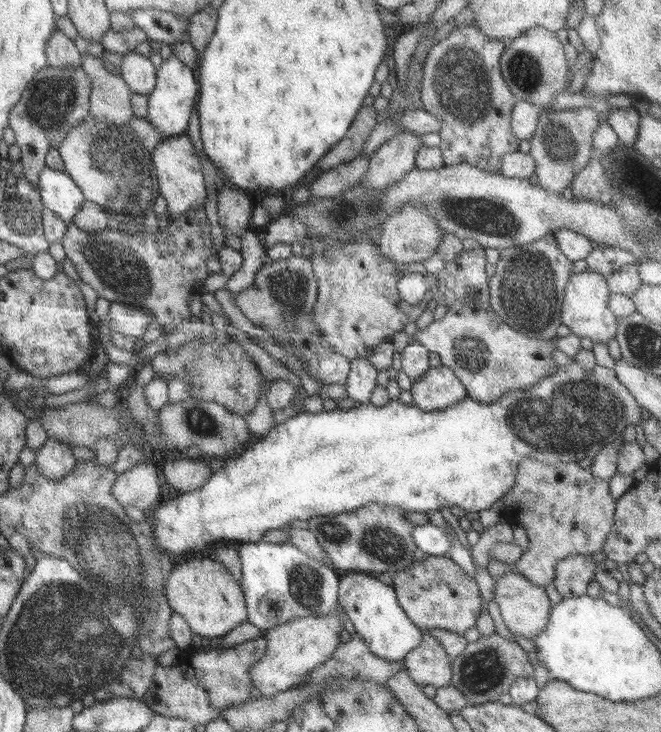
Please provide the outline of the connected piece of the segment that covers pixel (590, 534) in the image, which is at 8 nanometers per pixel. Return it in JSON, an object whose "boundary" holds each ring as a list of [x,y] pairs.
{"boundary":[[[527,458],[519,464],[516,482],[513,489],[502,498],[508,510],[516,510],[516,518],[526,529],[529,548],[523,552],[522,557],[516,562],[502,562],[502,560],[489,559],[488,572],[496,580],[506,571],[522,573],[526,579],[536,583],[538,586],[548,585],[556,576],[558,562],[574,555],[593,555],[601,551],[607,542],[610,532],[613,530],[614,518],[616,517],[617,500],[610,495],[609,482],[595,476],[590,468],[580,467],[579,461],[560,462],[549,466],[536,459]]]}

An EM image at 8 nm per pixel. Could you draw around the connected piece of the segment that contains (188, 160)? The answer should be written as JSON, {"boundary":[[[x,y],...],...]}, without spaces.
{"boundary":[[[172,135],[166,140],[161,140],[154,149],[153,159],[158,177],[158,192],[166,201],[170,220],[202,208],[202,204],[207,200],[206,184],[200,158],[194,152],[192,140],[182,135]]]}

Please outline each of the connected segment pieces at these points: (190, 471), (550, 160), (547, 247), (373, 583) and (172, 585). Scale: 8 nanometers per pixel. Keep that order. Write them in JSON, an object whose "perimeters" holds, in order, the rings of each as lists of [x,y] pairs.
{"perimeters":[[[[196,458],[170,460],[164,462],[164,478],[177,492],[192,492],[207,484],[211,470]]],[[[590,107],[574,110],[547,110],[539,114],[538,124],[530,142],[530,155],[535,160],[534,176],[547,191],[562,195],[572,179],[594,158],[593,134],[598,128],[598,111]]],[[[554,232],[540,241],[512,246],[500,253],[496,272],[490,278],[490,304],[514,330],[534,338],[557,337],[565,288],[572,271],[572,261],[562,254]]],[[[353,572],[342,577],[338,600],[356,632],[368,643],[369,649],[388,662],[404,660],[421,644],[425,636],[426,631],[412,622],[402,609],[394,588],[382,584],[370,574]]],[[[208,556],[176,562],[167,576],[166,598],[174,612],[182,615],[191,628],[192,634],[208,638],[223,637],[248,621],[248,606],[241,583],[221,562]]]]}

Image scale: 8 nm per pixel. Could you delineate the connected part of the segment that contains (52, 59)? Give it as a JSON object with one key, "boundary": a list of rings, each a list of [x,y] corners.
{"boundary":[[[54,30],[50,41],[46,42],[47,59],[50,67],[60,69],[80,69],[83,60],[80,60],[80,52],[74,46],[70,38],[64,36],[62,30]]]}

